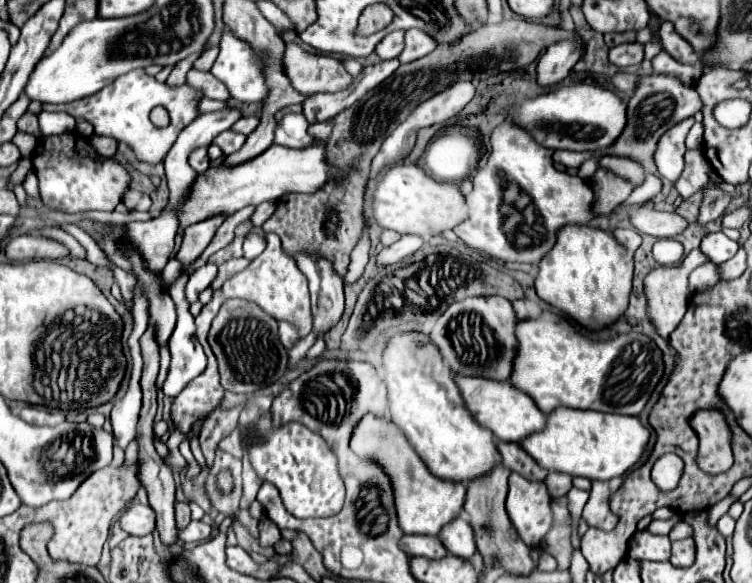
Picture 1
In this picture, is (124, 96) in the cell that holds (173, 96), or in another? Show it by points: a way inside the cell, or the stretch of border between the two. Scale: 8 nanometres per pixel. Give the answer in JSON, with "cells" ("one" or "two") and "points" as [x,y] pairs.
{"cells":"one","points":[[148,89]]}

